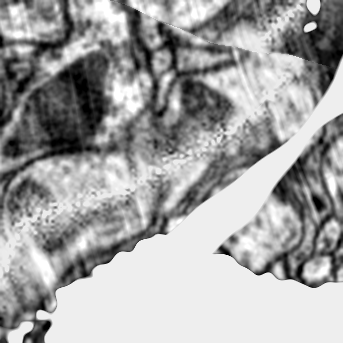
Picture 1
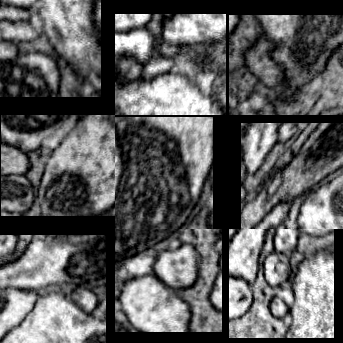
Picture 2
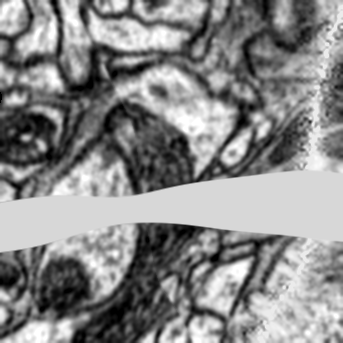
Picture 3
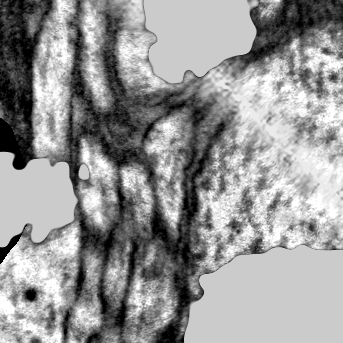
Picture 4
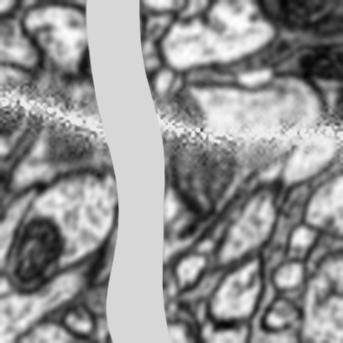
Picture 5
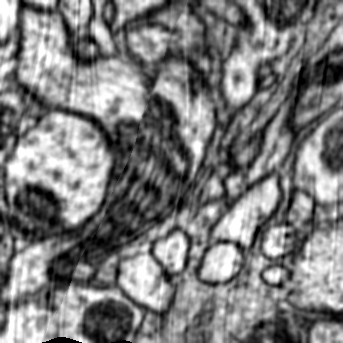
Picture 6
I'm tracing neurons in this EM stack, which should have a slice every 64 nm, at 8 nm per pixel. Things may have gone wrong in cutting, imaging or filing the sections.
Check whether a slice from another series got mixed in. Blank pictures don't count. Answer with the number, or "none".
4

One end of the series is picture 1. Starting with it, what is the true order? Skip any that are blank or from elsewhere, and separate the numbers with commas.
1, 5, 3, 2, 6

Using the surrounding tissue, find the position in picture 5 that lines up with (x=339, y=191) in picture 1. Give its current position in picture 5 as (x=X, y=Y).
(x=321, y=207)

